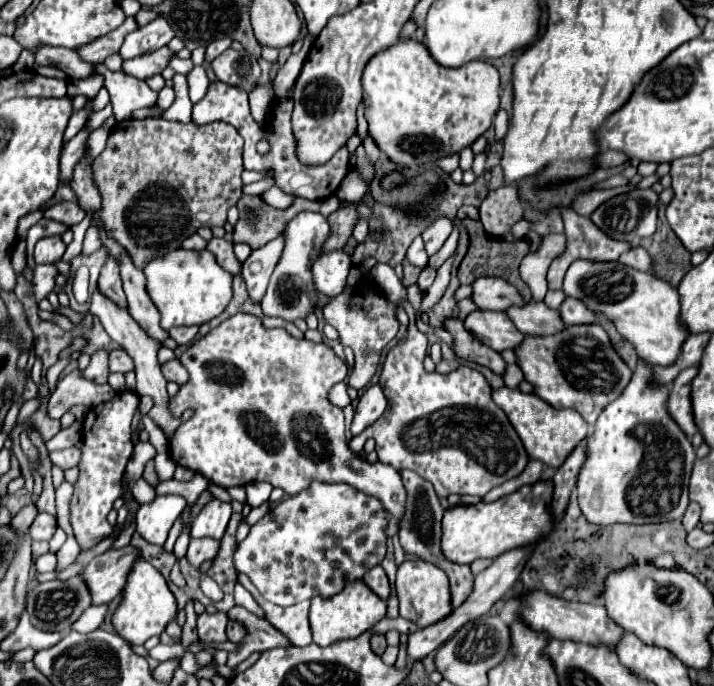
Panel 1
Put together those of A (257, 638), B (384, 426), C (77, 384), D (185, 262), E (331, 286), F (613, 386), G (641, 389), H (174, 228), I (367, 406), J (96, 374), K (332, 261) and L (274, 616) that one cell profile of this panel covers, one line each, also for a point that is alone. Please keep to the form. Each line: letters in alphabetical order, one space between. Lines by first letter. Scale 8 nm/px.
A
B
C
D
E K
F
G
H
I
J
L

